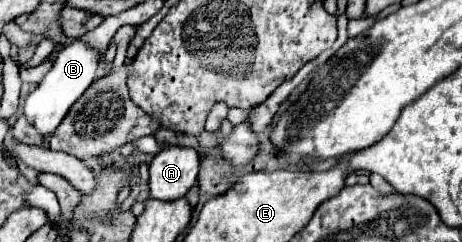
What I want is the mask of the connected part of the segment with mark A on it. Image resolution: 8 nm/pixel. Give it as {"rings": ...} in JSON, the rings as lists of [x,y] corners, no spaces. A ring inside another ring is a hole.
{"rings":[[[169,146],[149,164],[151,198],[171,202],[183,198],[197,182],[199,154],[193,148]]]}

